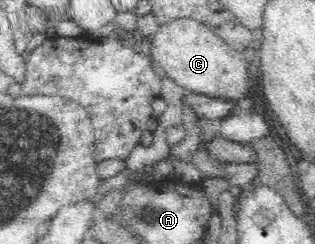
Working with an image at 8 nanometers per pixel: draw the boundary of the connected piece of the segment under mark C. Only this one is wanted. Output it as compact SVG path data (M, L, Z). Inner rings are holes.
M179 18L160 25L149 42L152 60L163 68L165 76L184 90L226 100L238 101L249 96L252 82L242 53L232 49L206 25L191 18Z

